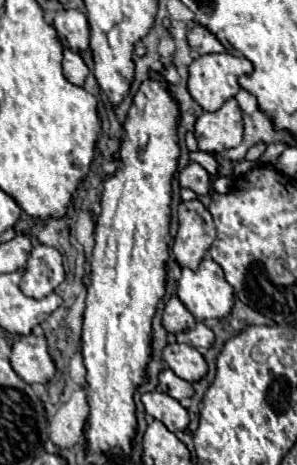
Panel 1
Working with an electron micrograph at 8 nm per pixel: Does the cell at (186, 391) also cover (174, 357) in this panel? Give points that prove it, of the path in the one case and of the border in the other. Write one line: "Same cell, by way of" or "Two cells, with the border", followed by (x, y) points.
Two cells, with the border (165, 367), (170, 368), (176, 376), (192, 383)

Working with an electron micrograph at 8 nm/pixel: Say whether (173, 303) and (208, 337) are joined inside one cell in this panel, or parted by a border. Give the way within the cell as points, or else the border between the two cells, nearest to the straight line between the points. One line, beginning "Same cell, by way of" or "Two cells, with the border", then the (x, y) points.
Two cells, with the border (173, 337), (176, 334), (179, 334), (180, 332), (185, 332), (186, 330), (194, 329), (197, 326), (197, 323)

